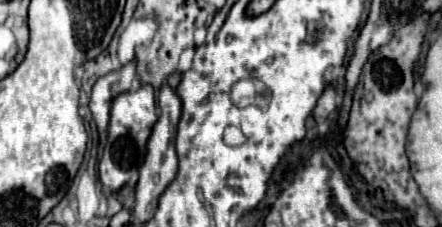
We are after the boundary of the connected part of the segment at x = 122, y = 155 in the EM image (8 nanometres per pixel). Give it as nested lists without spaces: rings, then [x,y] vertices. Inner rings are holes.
[[[150,85],[140,87],[134,93],[122,93],[114,99],[110,111],[110,127],[108,127],[108,143],[104,147],[104,155],[100,161],[100,181],[110,191],[120,191],[124,185],[134,183],[138,179],[138,169],[144,163],[146,143],[152,133],[152,125],[156,123],[156,101],[154,89]]]

